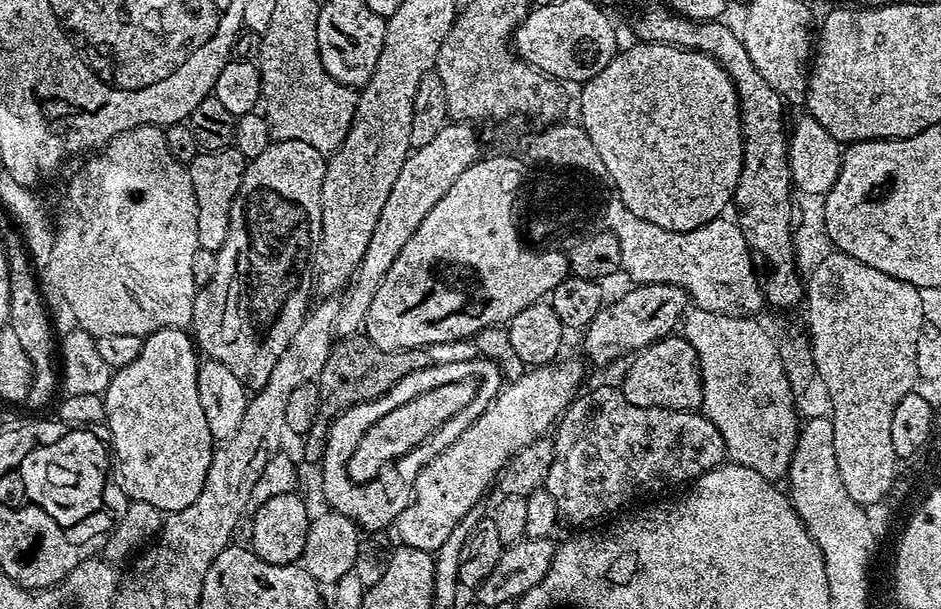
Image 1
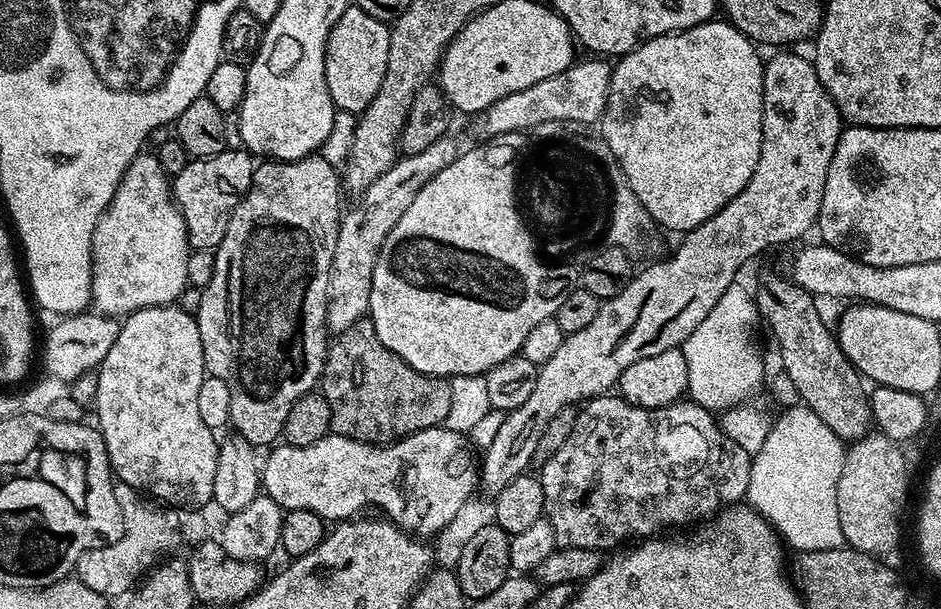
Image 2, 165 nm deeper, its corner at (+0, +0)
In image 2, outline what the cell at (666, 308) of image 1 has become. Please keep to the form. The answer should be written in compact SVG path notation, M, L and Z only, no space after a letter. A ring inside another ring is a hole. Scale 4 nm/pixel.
M780 50L777 52L780 53L772 61L769 59L764 66L762 150L758 154L758 166L754 166L754 174L750 178L750 182L746 182L746 186L742 186L742 190L738 195L730 198L730 202L726 202L726 206L722 206L722 210L718 210L718 214L714 214L714 218L702 222L702 226L698 226L694 231L687 233L681 239L684 241L677 246L676 253L673 256L668 256L665 260L656 260L649 268L644 268L641 272L639 269L633 275L632 281L626 286L626 290L622 290L622 294L614 294L614 298L603 301L594 319L583 330L567 333L562 346L558 346L557 352L546 363L539 365L538 382L534 382L534 391L530 393L530 398L526 398L526 402L522 402L522 406L518 406L518 410L505 415L502 426L498 429L498 434L494 434L494 442L490 442L490 446L483 449L482 456L484 456L484 461L481 459L478 464L478 488L481 493L484 491L488 498L494 498L502 490L506 490L506 486L510 486L510 482L514 482L514 478L523 476L529 471L528 464L531 465L533 463L532 455L538 446L538 438L542 435L542 430L546 430L546 425L549 424L550 418L554 418L554 414L558 414L558 410L571 408L581 402L590 401L595 396L611 393L619 385L622 374L628 367L634 366L634 362L638 362L638 358L651 358L653 354L662 354L662 350L680 348L684 340L690 338L690 334L694 334L694 330L702 323L702 318L706 318L706 314L710 314L710 310L714 310L714 305L718 303L718 298L722 298L722 294L726 294L726 290L730 285L737 283L739 276L736 275L739 274L740 267L751 256L756 256L759 252L764 252L767 248L774 247L775 244L788 244L791 240L800 240L811 228L813 231L817 227L820 219L820 207L822 206L822 194L826 190L826 174L830 174L830 162L834 158L834 150L840 141L842 117L834 98L830 98L826 86L822 86L822 82L816 73L815 63L809 57L807 60L804 56L795 56L792 53L795 51L792 50Z

